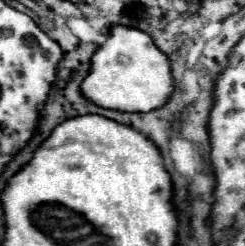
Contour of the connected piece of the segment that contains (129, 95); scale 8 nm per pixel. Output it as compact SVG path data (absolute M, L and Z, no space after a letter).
M123 24L109 28L105 42L97 46L89 64L89 76L85 76L81 82L81 94L101 108L121 112L151 112L161 108L173 92L167 56L153 44L149 34L137 28Z

